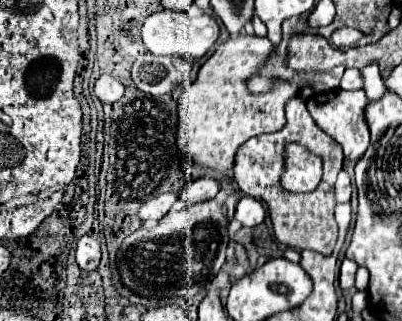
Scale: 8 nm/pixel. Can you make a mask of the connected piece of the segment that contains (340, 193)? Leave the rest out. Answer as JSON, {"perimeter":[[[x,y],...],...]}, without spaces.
{"perimeter":[[[341,170],[335,183],[335,197],[338,203],[349,202],[352,194],[351,178],[345,170]]]}

